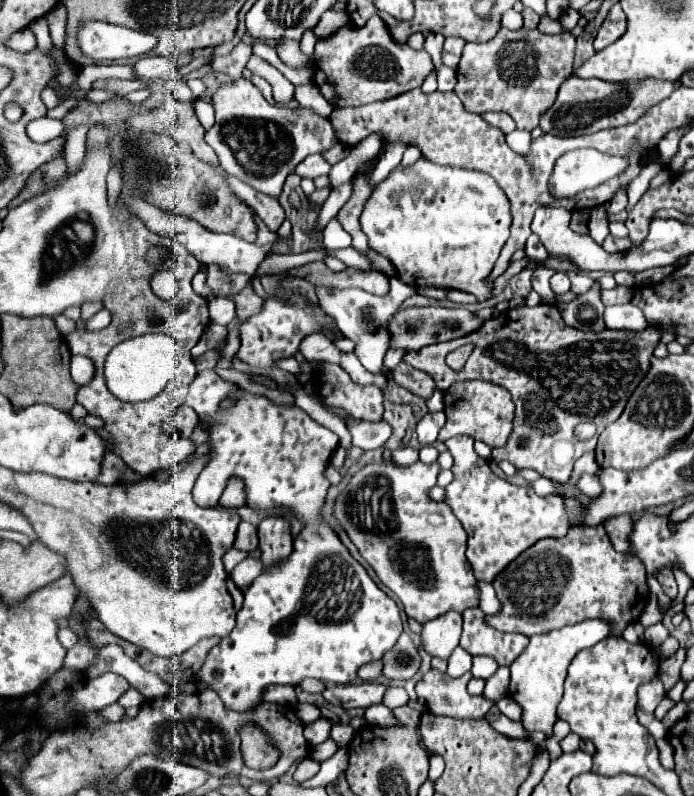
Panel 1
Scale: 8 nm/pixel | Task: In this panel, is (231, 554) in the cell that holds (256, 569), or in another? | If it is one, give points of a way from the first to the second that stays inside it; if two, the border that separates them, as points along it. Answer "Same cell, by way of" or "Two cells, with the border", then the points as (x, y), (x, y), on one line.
Two cells, with the border (230, 574), (247, 557)

